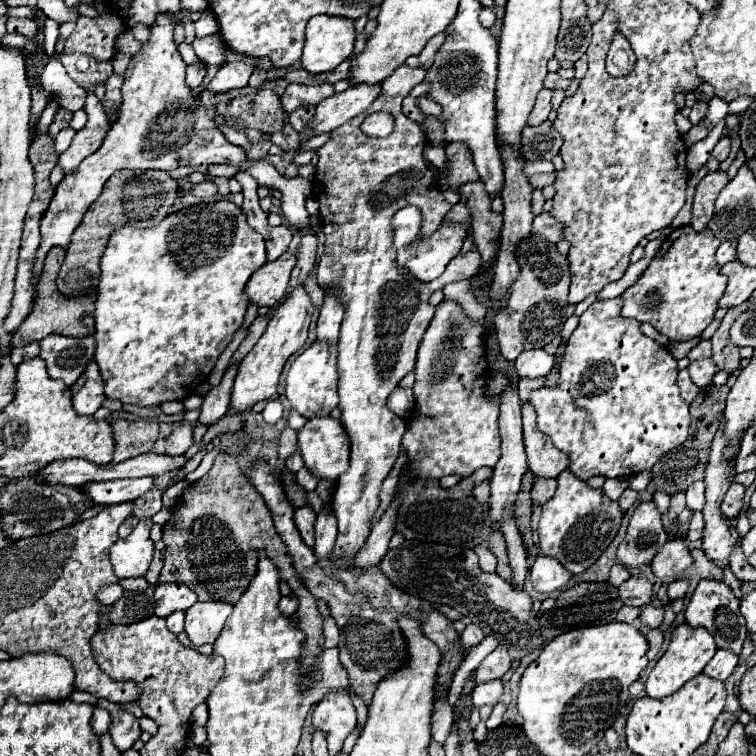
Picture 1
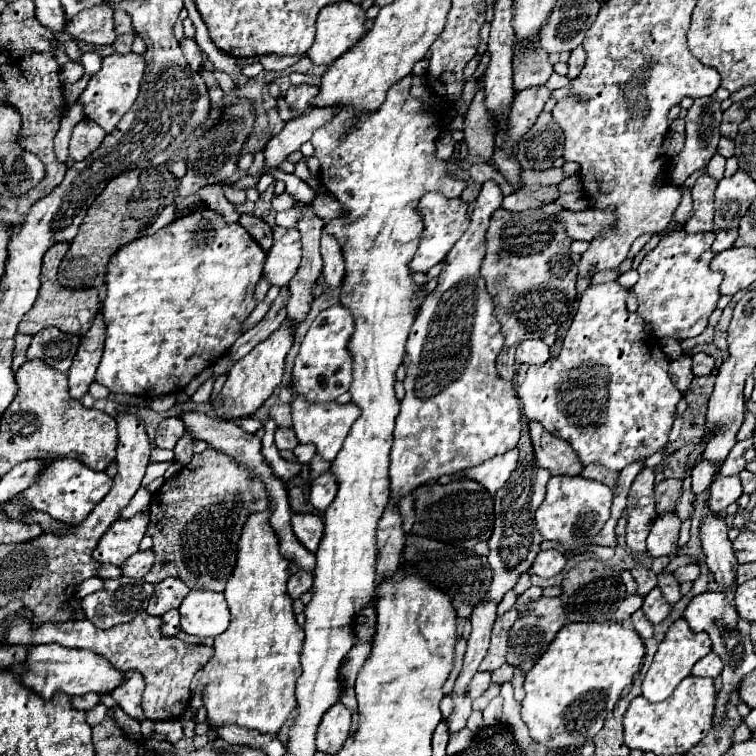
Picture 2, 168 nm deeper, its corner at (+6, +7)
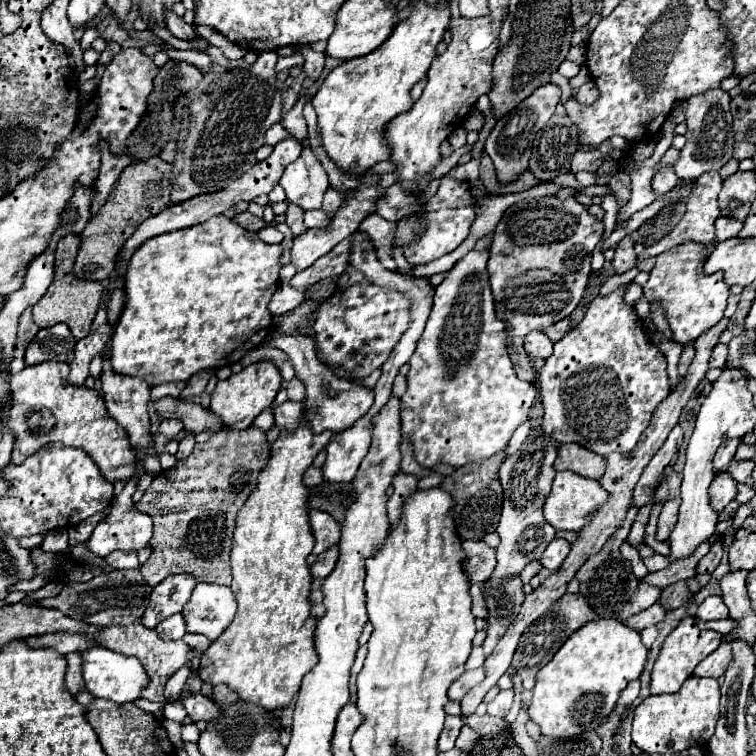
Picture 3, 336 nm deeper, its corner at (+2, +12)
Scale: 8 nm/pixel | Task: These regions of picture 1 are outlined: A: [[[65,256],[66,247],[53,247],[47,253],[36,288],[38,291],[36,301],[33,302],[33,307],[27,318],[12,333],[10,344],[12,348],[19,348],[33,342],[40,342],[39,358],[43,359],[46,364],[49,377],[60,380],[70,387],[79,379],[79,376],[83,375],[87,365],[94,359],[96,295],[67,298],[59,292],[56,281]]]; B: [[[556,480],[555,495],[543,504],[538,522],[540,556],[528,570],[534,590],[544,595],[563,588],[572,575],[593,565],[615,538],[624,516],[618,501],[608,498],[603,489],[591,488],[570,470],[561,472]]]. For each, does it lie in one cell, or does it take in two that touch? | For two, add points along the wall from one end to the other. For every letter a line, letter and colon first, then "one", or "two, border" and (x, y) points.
A: two, border (93, 335), (73, 337), (51, 333), (39, 341)
B: two, border (540, 555), (554, 557), (571, 575)

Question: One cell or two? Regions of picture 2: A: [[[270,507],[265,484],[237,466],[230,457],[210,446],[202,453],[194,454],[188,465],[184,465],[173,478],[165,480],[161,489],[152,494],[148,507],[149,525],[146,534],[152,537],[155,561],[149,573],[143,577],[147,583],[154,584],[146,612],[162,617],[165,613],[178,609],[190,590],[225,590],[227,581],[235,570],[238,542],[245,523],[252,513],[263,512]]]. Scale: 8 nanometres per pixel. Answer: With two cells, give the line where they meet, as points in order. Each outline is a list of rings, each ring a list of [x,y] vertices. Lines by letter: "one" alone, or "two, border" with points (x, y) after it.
A: two, border (154, 584), (164, 578), (174, 576), (178, 577), (190, 589)

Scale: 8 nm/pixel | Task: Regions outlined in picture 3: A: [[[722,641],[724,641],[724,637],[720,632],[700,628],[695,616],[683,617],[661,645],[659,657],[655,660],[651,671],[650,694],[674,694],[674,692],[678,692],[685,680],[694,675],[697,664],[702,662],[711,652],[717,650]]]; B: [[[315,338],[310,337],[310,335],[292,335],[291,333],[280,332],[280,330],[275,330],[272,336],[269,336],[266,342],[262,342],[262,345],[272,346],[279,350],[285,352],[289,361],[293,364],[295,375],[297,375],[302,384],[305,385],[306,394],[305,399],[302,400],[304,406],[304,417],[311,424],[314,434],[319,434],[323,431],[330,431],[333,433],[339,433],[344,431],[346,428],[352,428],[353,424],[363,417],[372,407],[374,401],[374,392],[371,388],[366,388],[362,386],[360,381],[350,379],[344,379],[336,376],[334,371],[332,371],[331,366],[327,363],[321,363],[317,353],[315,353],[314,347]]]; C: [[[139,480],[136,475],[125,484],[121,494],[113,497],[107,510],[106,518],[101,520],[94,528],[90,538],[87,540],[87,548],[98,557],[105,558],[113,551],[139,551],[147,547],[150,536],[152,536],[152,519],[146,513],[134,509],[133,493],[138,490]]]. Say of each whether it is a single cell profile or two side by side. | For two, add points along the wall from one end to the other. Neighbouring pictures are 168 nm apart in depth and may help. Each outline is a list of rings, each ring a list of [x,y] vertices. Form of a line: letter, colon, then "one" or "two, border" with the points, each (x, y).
A: one
B: one
C: one

